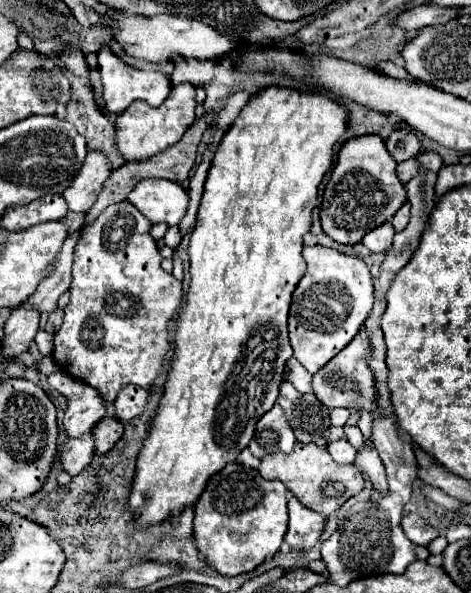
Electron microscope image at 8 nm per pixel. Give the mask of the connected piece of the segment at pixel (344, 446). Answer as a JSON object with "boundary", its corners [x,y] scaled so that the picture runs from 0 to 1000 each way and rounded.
{"boundary":[[[737,740],[703,744],[703,747],[694,750],[694,761],[699,761],[703,771],[711,774],[711,781],[720,781],[720,784],[741,784],[741,781],[749,781],[749,777],[754,777],[754,767],[758,767],[754,754],[749,754]]]}

